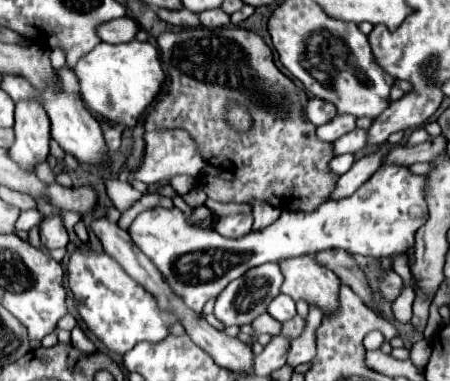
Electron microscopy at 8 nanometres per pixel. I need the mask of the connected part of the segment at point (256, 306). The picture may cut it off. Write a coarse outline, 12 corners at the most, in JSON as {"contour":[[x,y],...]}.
{"contour":[[279,263],[249,269],[215,299],[225,327],[253,323],[279,295]]}

